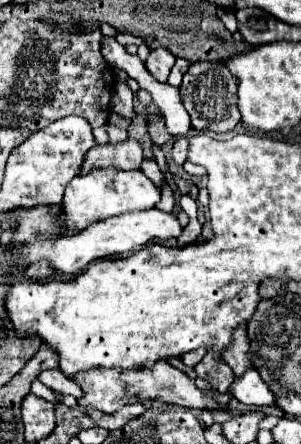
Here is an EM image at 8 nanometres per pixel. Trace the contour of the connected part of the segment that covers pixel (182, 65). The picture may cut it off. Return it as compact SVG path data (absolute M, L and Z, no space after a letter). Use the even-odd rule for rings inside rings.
M176 59L176 65L174 65L172 71L170 71L168 83L174 85L174 87L180 87L182 77L184 77L184 73L188 71L188 67L190 67L190 61L186 61L186 59Z

